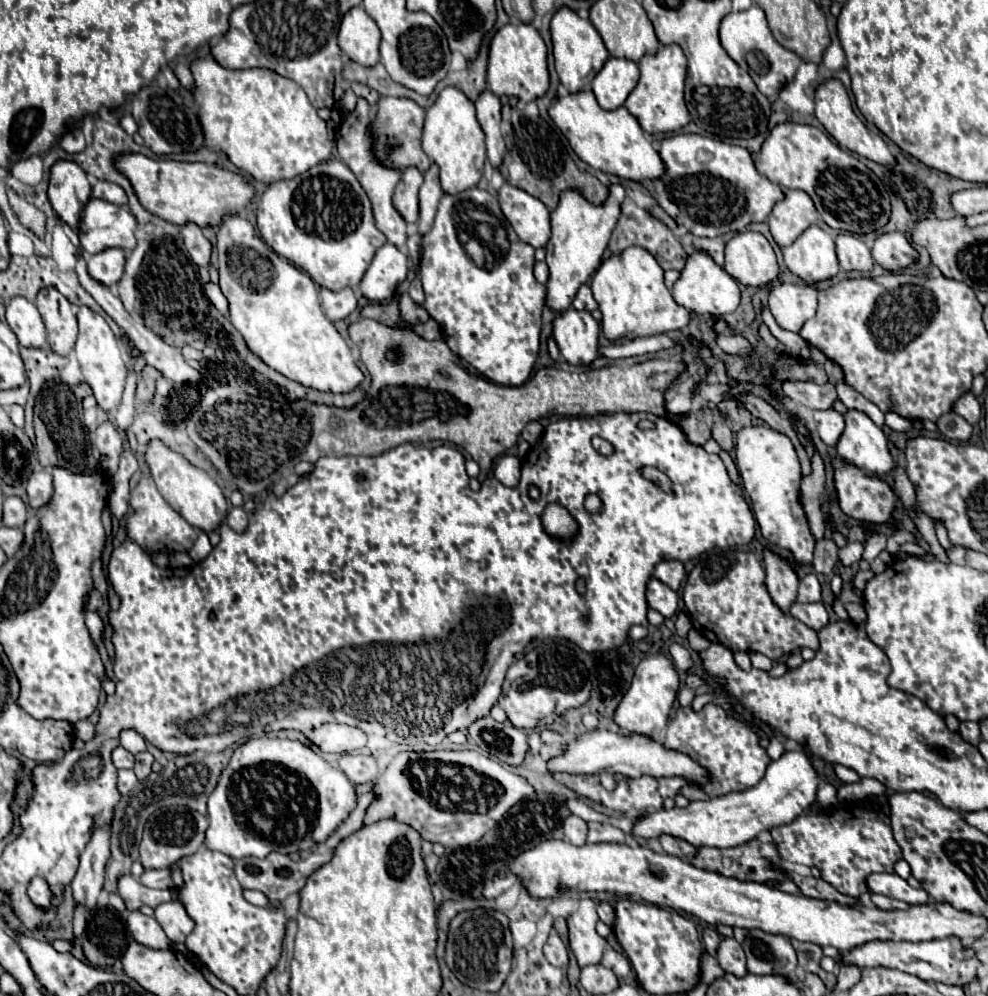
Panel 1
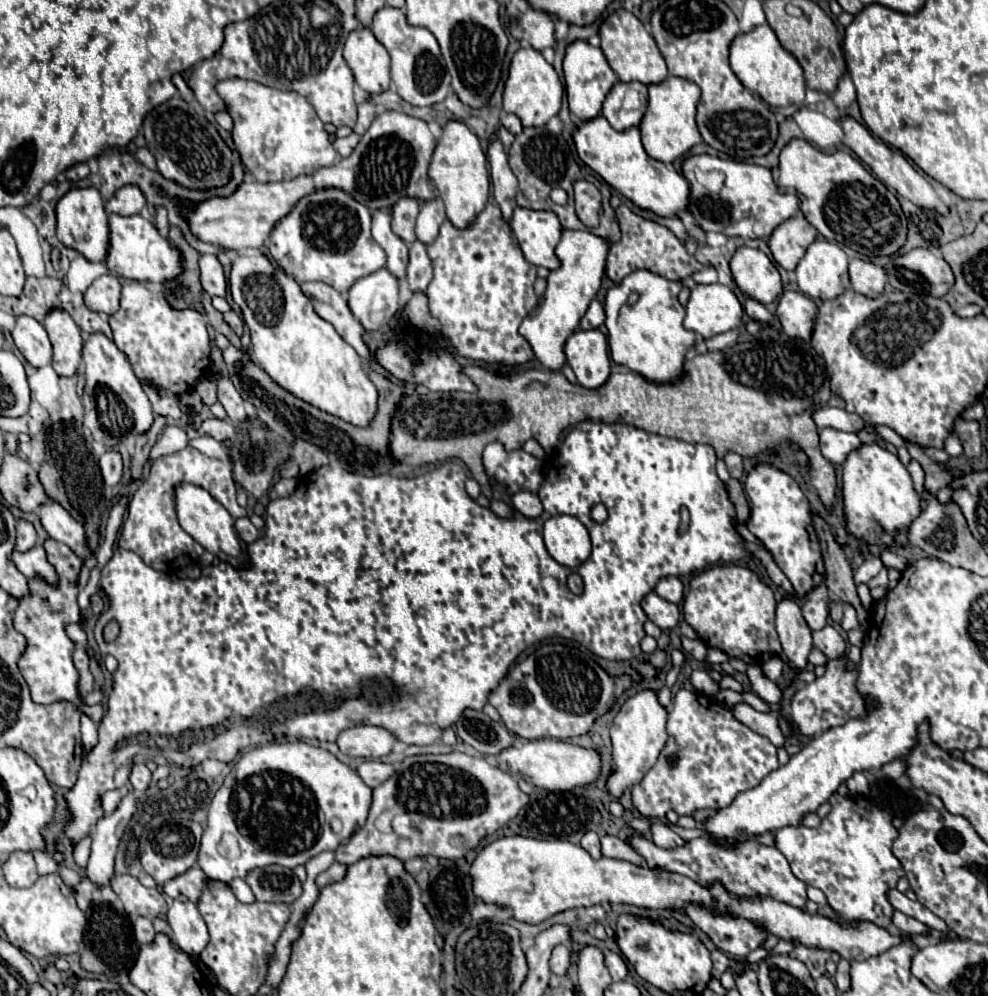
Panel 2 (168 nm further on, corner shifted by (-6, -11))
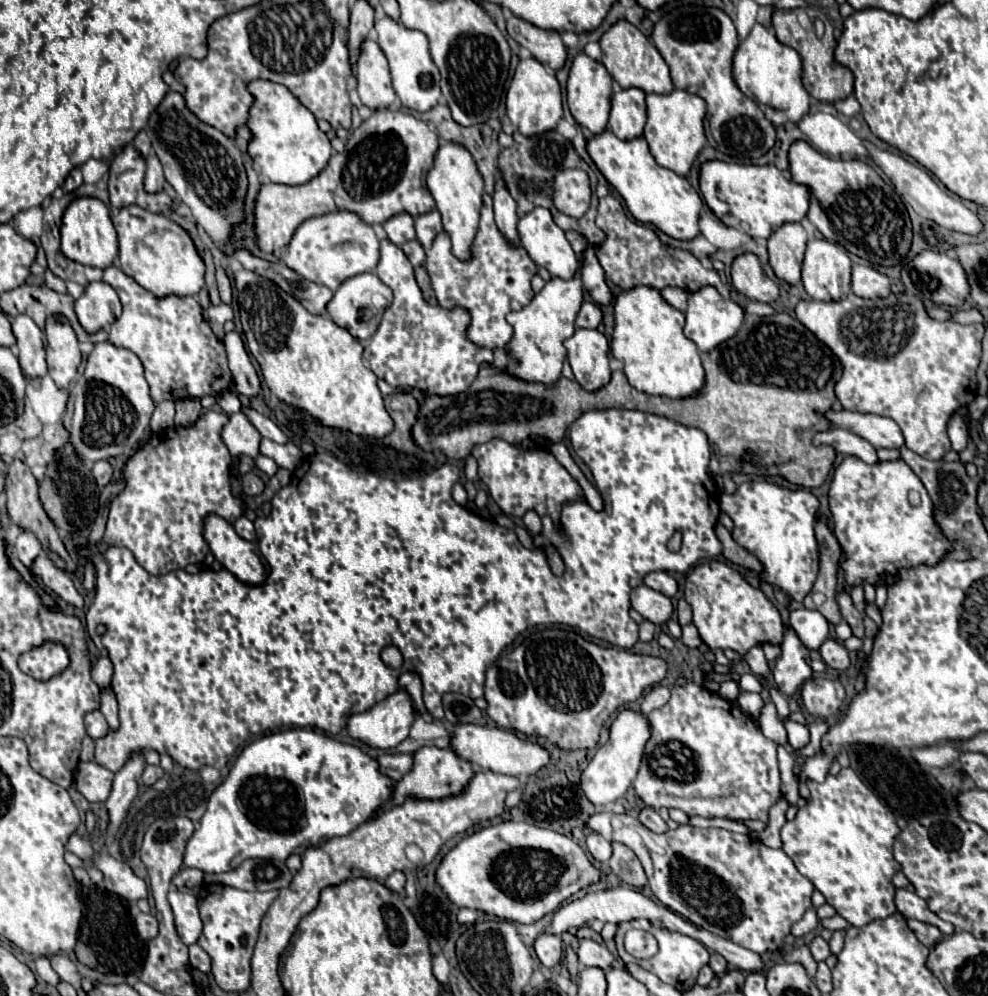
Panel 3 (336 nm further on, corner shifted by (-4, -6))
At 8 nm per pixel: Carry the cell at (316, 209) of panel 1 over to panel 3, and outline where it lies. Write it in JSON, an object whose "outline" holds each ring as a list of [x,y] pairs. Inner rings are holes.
{"outline":[[[333,211],[319,217],[305,219],[293,233],[281,259],[301,277],[337,289],[345,279],[371,273],[379,263],[379,239],[371,225],[367,225],[353,211]]]}

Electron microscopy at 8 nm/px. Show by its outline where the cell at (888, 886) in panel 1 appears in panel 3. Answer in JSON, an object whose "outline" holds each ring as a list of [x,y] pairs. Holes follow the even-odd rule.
{"outline":[[[897,889],[895,893],[895,905],[897,905],[897,911],[907,917],[907,919],[919,919],[919,921],[925,921],[929,925],[935,925],[939,927],[939,931],[949,937],[955,933],[955,927],[943,919],[939,919],[929,907],[927,903],[913,891],[909,889]]]}

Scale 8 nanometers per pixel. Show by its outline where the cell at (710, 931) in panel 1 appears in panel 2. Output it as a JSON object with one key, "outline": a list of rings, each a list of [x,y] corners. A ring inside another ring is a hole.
{"outline":[[[713,950],[711,960],[713,960],[713,978],[719,978],[729,968],[729,958],[723,952]]]}

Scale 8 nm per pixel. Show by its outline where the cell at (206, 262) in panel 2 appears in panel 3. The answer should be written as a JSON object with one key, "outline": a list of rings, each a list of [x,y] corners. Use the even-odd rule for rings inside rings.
{"outline":[[[217,267],[217,285],[219,285],[219,295],[223,303],[231,303],[231,283],[229,277],[221,267]]]}

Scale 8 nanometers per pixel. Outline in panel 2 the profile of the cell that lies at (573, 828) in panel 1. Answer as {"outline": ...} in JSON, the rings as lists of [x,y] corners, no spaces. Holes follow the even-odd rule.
{"outline":[[[587,832],[581,840],[581,846],[593,856],[593,858],[601,858],[601,844],[599,844],[599,836],[595,832]]]}

